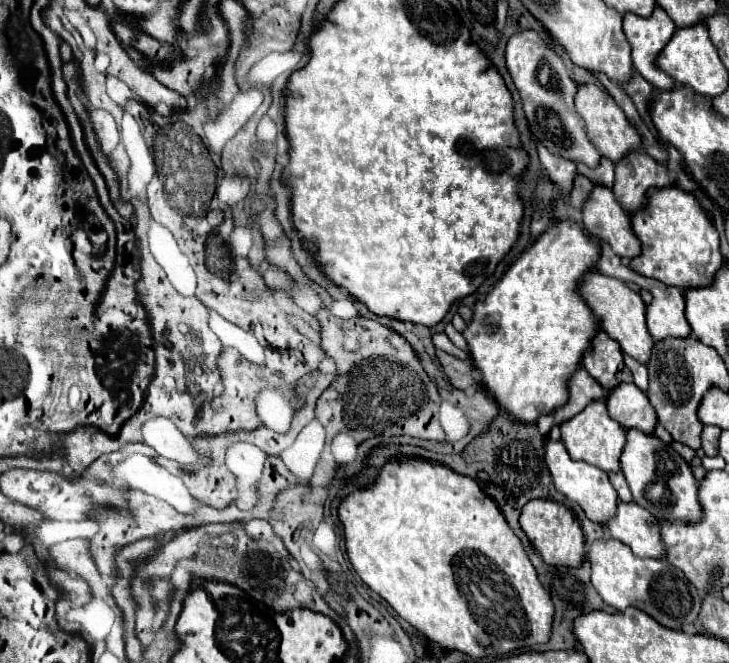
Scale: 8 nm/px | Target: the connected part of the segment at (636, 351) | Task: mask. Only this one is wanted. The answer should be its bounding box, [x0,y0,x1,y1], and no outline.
[581,272,655,364]

